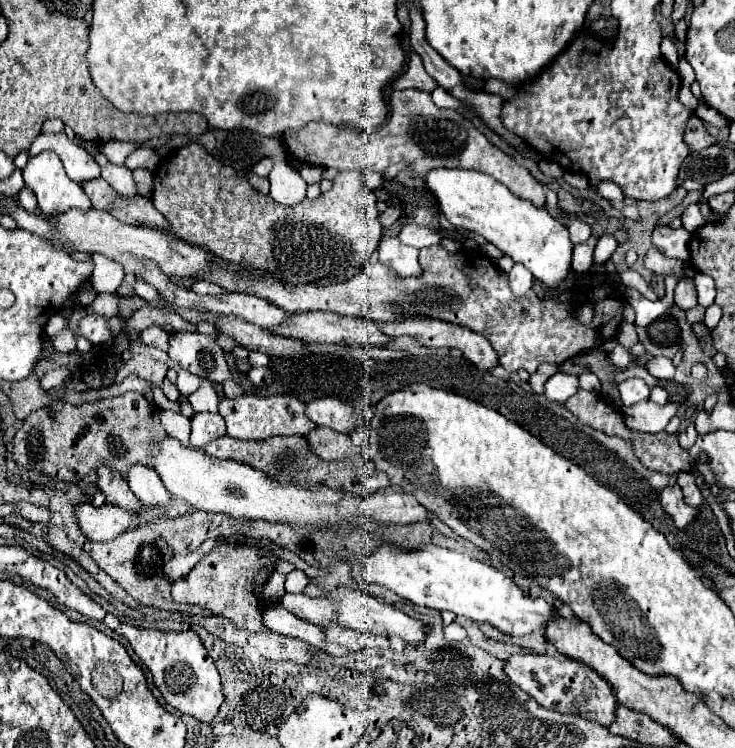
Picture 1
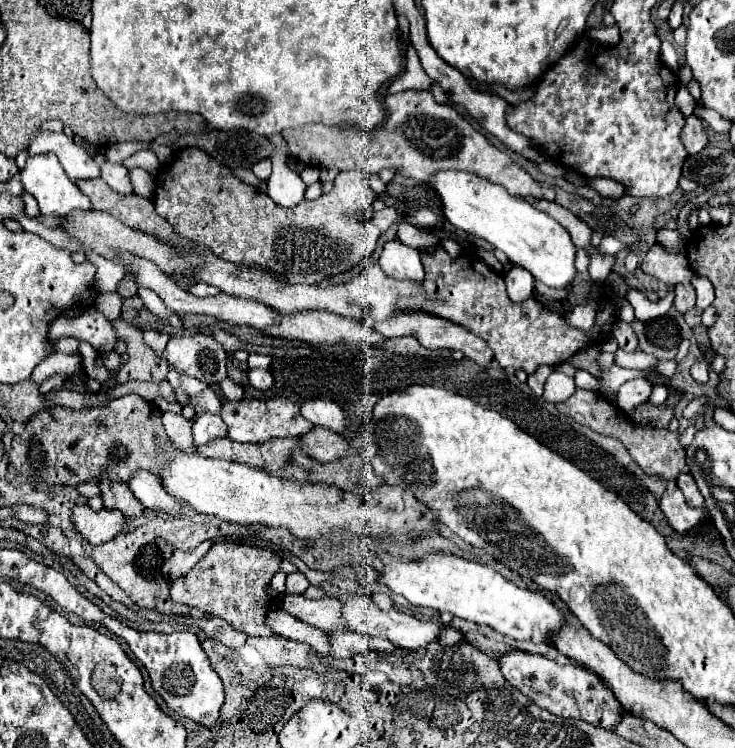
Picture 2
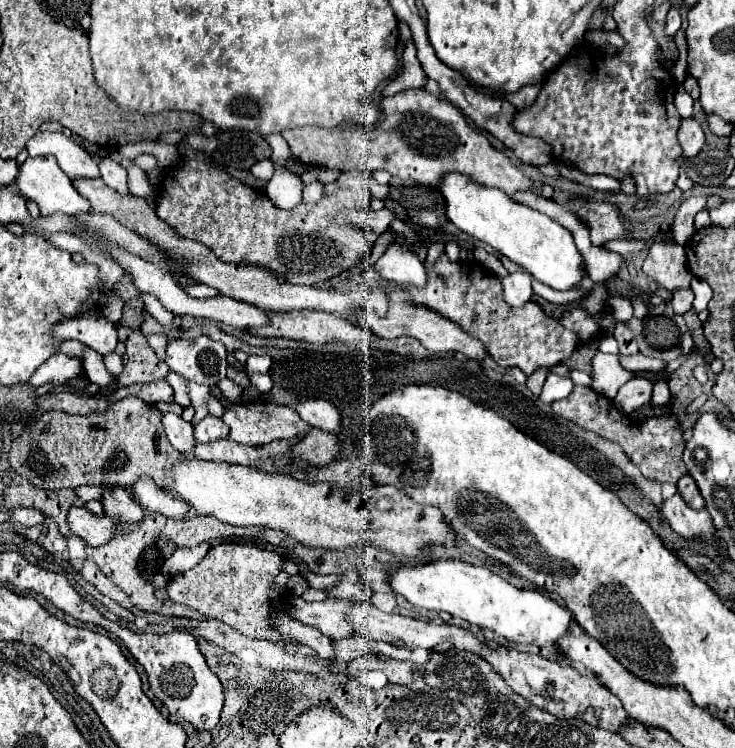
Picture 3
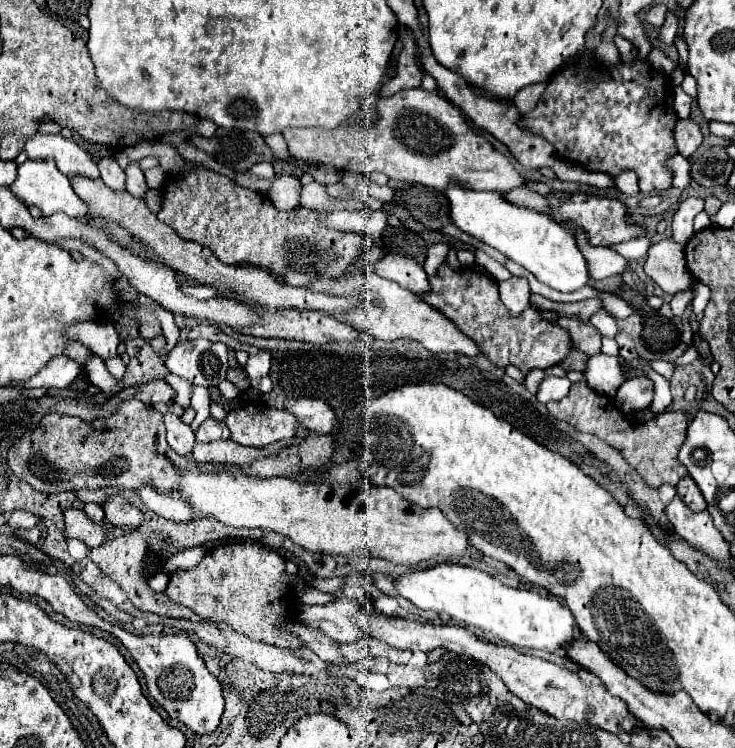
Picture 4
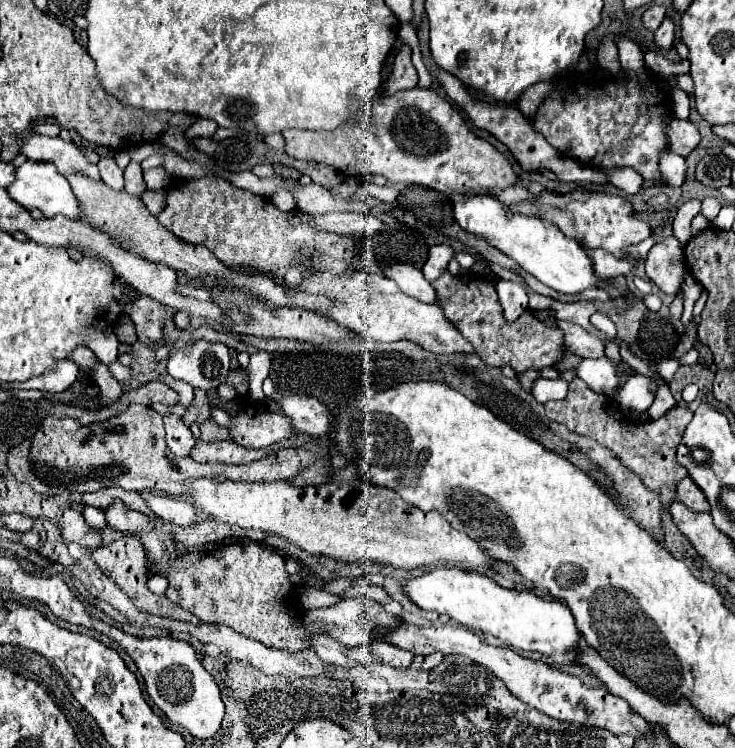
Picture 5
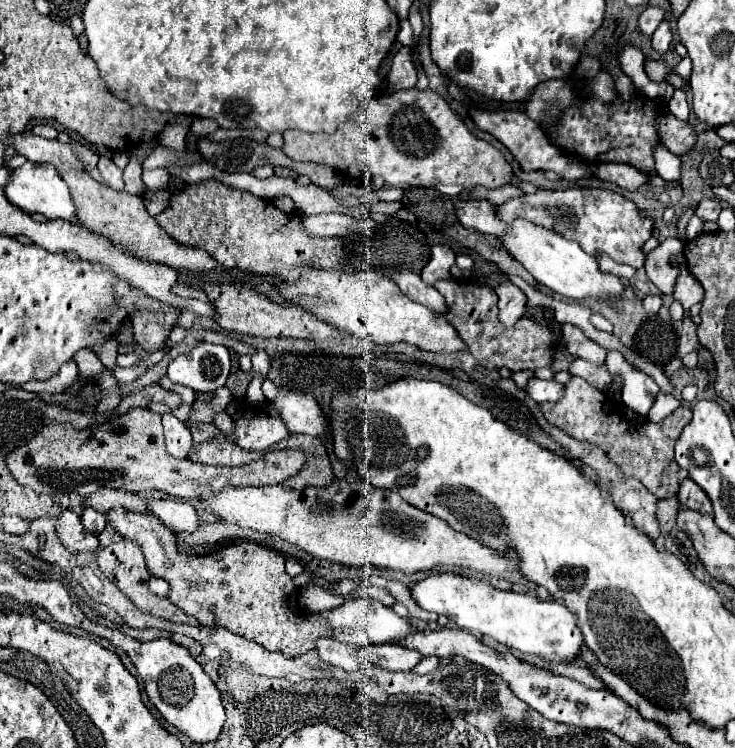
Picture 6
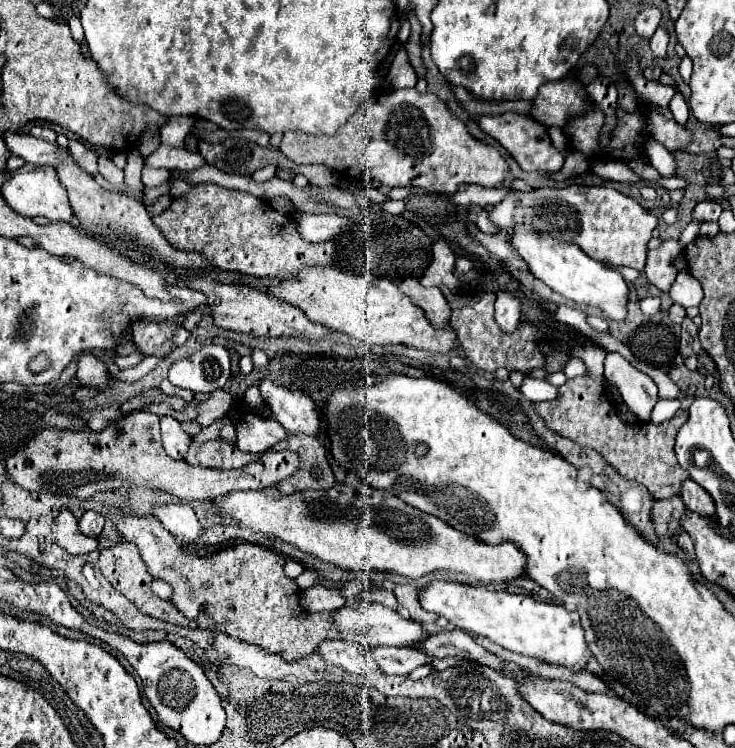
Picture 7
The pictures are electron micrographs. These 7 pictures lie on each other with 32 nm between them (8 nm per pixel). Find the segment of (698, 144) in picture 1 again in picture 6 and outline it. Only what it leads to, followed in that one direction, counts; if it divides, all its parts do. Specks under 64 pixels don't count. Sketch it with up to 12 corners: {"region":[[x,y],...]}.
{"region":[[670,112],[658,118],[662,144],[672,154],[688,154],[696,130]]}

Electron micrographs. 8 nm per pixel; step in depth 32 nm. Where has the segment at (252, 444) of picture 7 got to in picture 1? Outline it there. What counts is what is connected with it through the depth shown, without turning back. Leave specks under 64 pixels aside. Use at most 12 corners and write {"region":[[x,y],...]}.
{"region":[[294,396],[222,398],[228,436],[306,436],[316,424]]}

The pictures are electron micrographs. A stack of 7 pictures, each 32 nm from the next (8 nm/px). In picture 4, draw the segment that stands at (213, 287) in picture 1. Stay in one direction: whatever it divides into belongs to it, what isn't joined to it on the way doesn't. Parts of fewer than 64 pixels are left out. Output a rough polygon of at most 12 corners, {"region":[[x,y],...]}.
{"region":[[184,286],[182,292],[208,300],[218,294],[216,288],[204,286]]}

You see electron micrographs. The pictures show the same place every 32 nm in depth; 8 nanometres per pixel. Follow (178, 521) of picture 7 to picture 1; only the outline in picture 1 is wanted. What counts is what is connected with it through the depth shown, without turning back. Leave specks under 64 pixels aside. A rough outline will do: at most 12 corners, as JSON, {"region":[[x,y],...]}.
{"region":[[134,464],[128,484],[142,504],[170,508],[156,470]]}

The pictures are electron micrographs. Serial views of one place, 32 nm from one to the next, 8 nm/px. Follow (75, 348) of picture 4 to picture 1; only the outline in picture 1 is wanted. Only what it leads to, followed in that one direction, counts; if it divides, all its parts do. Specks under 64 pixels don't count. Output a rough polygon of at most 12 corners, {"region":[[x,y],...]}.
{"region":[[62,330],[52,338],[56,352],[68,354],[76,348],[70,330]]}

